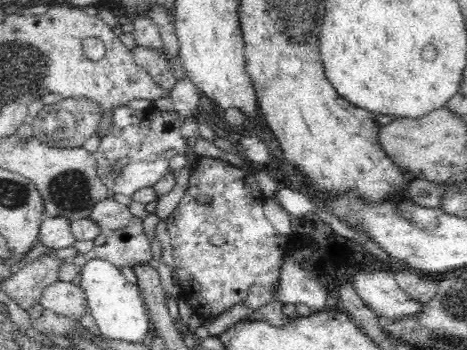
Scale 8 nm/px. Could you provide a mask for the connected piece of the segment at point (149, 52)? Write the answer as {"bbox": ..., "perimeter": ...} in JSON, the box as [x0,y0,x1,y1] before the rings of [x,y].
{"bbox":[131,47,178,91],"perimeter":[[[136,47],[131,50],[131,57],[133,57],[135,64],[146,70],[161,88],[170,91],[178,78],[175,78],[171,72],[169,63],[165,59],[167,55],[166,51],[147,47]]]}

